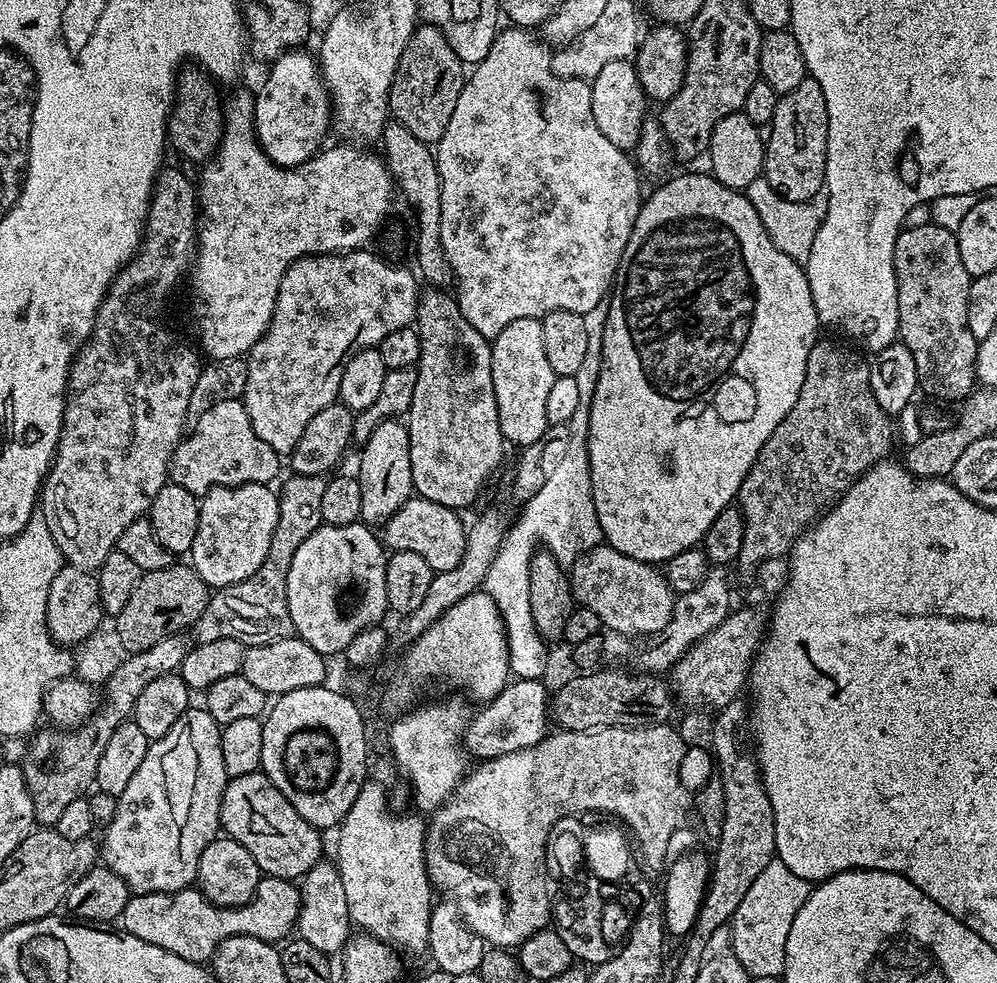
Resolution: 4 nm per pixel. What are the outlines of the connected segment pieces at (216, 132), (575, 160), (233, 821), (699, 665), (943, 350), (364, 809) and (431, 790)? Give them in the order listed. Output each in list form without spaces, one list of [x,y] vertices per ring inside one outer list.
[[[185,67],[177,77],[176,99],[168,118],[169,145],[198,164],[207,163],[220,147],[224,129],[224,110],[216,94],[217,85],[199,67]]]
[[[506,28],[497,31],[488,57],[471,69],[464,81],[462,94],[458,94],[458,106],[454,106],[454,114],[450,114],[446,134],[442,134],[442,138],[434,145],[436,164],[441,174],[442,247],[455,276],[454,292],[460,301],[460,309],[466,322],[470,322],[470,326],[474,326],[478,334],[489,338],[502,334],[502,330],[506,330],[506,326],[510,326],[510,322],[518,318],[543,318],[546,313],[554,310],[583,314],[594,310],[594,306],[605,303],[622,262],[626,242],[630,242],[630,234],[634,230],[634,222],[642,203],[641,173],[633,157],[625,149],[614,146],[614,142],[610,142],[610,138],[606,138],[606,134],[602,134],[602,130],[598,130],[594,122],[594,110],[590,110],[591,83],[554,74],[553,49],[539,35],[526,28]]]
[[[262,770],[229,779],[222,794],[220,826],[227,839],[250,850],[250,858],[258,862],[264,876],[296,882],[321,863],[321,829],[306,822],[306,818],[290,806],[286,794],[282,794],[282,790],[278,790]]]
[[[740,608],[728,613],[728,617],[714,630],[710,630],[702,639],[692,644],[682,654],[679,661],[670,669],[670,687],[675,699],[680,700],[684,706],[691,706],[693,709],[700,710],[705,706],[711,706],[719,710],[734,702],[741,695],[740,691],[745,691],[748,682],[748,673],[752,667],[756,653],[759,652],[762,637],[766,632],[766,612],[760,608]]]
[[[930,223],[924,226],[905,227],[894,242],[894,274],[898,290],[899,343],[914,354],[916,382],[921,393],[925,392],[936,402],[957,400],[963,402],[974,391],[976,378],[976,349],[978,342],[970,334],[970,322],[966,322],[966,298],[970,298],[972,277],[962,266],[962,254],[958,254],[955,232]]]
[[[369,778],[364,781],[362,790],[359,791],[358,798],[354,800],[354,805],[351,806],[349,814],[344,819],[343,823],[339,825],[336,834],[338,834],[338,842],[336,844],[336,865],[339,870],[339,876],[342,878],[342,886],[345,887],[345,897],[347,902],[347,912],[349,921],[356,927],[360,926],[361,931],[368,933],[379,940],[386,941],[393,947],[400,949],[401,951],[414,952],[416,954],[425,953],[428,948],[429,938],[429,924],[430,918],[432,917],[432,910],[434,907],[434,889],[431,880],[428,877],[428,871],[425,868],[425,838],[427,836],[427,823],[425,819],[418,814],[416,816],[400,816],[404,814],[397,814],[389,810],[390,798],[387,794],[386,788],[384,792],[383,784],[375,780],[375,778]]]
[[[452,696],[448,701],[436,700],[413,712],[405,711],[396,716],[398,718],[388,732],[392,756],[396,759],[401,774],[409,780],[407,783],[414,793],[414,804],[416,800],[421,813],[431,814],[444,805],[469,771],[470,757],[462,737],[474,712],[473,709],[468,709],[469,701],[464,700]]]

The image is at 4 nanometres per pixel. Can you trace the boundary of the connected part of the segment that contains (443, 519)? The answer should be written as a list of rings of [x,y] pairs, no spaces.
[[[413,495],[382,526],[382,540],[392,552],[414,550],[414,554],[422,554],[430,562],[433,573],[453,570],[466,550],[466,524],[460,521],[460,516],[457,509],[438,506],[438,502]]]

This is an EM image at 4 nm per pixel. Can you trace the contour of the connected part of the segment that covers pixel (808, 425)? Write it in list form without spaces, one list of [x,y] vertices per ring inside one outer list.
[[[820,338],[812,345],[810,358],[806,358],[806,378],[802,378],[802,390],[798,390],[798,402],[774,426],[774,434],[766,438],[754,466],[750,466],[742,482],[738,507],[744,516],[744,541],[739,567],[751,569],[763,560],[787,557],[801,532],[831,508],[859,476],[891,453],[888,451],[892,448],[892,436],[894,440],[894,420],[878,406],[878,398],[874,398],[869,361],[844,344]]]

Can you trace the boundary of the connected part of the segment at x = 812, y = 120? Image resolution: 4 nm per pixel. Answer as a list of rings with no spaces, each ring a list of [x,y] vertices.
[[[806,78],[798,82],[794,90],[783,93],[774,110],[766,132],[763,179],[768,180],[773,190],[790,202],[815,201],[815,196],[821,195],[824,187],[827,141],[826,97],[816,80]]]

